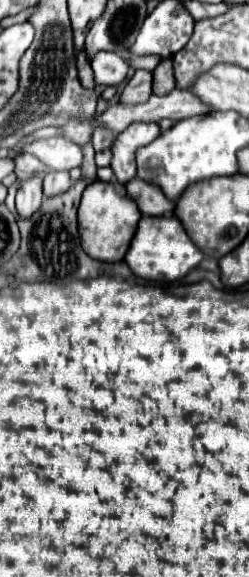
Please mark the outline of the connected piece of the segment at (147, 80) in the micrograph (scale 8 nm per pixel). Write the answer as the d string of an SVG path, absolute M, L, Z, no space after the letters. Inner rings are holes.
M136 70L134 76L130 78L130 82L126 84L124 92L120 94L120 102L138 104L138 102L148 100L150 94L152 94L152 72Z

